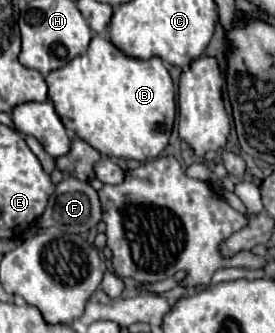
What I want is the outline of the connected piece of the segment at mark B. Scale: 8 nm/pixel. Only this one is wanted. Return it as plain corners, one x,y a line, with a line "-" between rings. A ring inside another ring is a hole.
92,36
88,52
84,56
76,56
72,62
68,62
68,66
50,72
46,76
46,84
48,100
54,104
54,110
56,114
60,114
60,120
64,122
66,130
88,142
102,156
146,162
160,156
160,152
168,146
176,118
176,100
172,78
160,58
128,58
108,38

